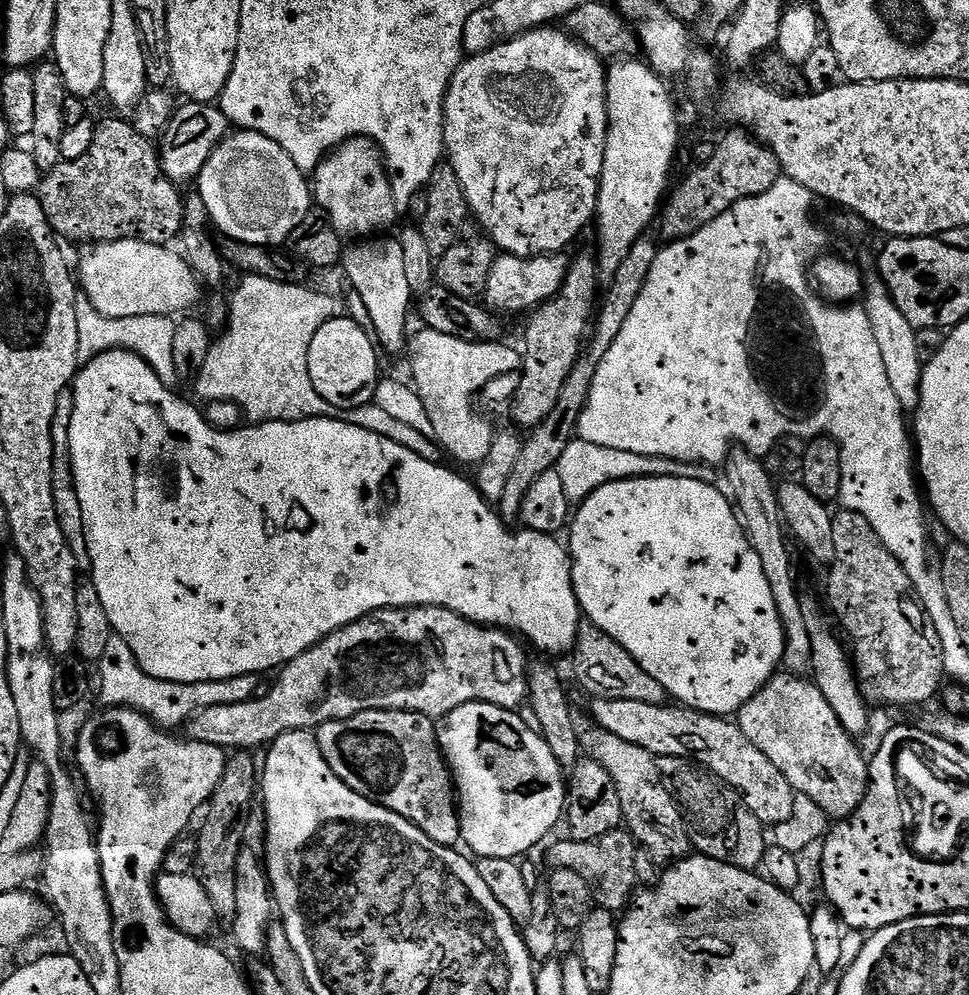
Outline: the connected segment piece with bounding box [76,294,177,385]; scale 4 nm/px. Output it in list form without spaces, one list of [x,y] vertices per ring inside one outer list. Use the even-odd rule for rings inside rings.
[[[80,294],[76,298],[78,318],[78,354],[87,362],[107,352],[121,348],[141,356],[152,367],[162,382],[171,385],[177,379],[174,366],[174,330],[177,321],[170,316],[139,316],[138,318],[106,318],[94,308],[88,297]]]

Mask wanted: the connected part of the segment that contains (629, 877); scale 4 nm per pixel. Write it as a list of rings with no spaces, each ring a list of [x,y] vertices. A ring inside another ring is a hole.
[[[627,830],[608,832],[601,840],[560,840],[548,852],[548,860],[553,869],[574,870],[594,889],[594,900],[608,912],[620,914],[629,907],[638,888],[634,870],[635,854],[638,845]]]

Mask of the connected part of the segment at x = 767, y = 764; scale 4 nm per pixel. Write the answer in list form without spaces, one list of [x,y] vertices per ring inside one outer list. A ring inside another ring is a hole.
[[[596,698],[591,701],[592,712],[596,715],[595,727],[605,728],[610,734],[642,746],[654,757],[673,756],[690,760],[714,773],[722,782],[736,789],[744,797],[746,805],[765,826],[775,826],[786,822],[794,814],[797,793],[786,782],[782,770],[742,734],[739,723],[723,716],[712,716],[709,712],[696,712],[683,706],[663,706],[648,702],[629,700],[605,700]]]

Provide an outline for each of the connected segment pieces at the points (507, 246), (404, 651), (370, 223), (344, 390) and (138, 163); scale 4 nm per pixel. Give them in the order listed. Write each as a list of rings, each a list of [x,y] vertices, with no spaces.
[[[552,26],[536,28],[533,32],[522,34],[513,40],[465,59],[454,74],[448,87],[448,101],[444,104],[444,146],[447,163],[458,174],[466,194],[469,213],[481,224],[483,235],[487,236],[501,253],[509,256],[551,256],[563,253],[576,240],[576,235],[587,224],[593,223],[596,203],[600,197],[602,162],[606,154],[608,137],[608,77],[606,64],[601,57],[573,38],[567,31],[555,32]]]
[[[383,608],[330,634],[309,652],[284,665],[275,677],[276,685],[265,696],[260,694],[246,702],[214,706],[198,713],[187,725],[187,735],[225,750],[257,750],[272,745],[287,732],[312,732],[326,722],[370,710],[417,712],[433,718],[446,718],[458,706],[467,704],[493,704],[516,710],[528,700],[529,661],[524,660],[524,652],[515,642],[507,631],[475,624],[445,608]]]
[[[364,136],[345,140],[321,160],[312,175],[313,199],[346,240],[364,240],[385,233],[398,218],[400,205],[389,182],[386,160],[374,141]]]
[[[341,314],[326,322],[318,334],[314,334],[314,342],[310,344],[308,365],[314,390],[318,390],[318,394],[322,394],[322,398],[337,410],[361,408],[373,403],[382,379],[380,356],[376,350],[378,344],[369,329],[354,322],[351,316]]]
[[[104,120],[96,124],[94,142],[86,154],[77,160],[65,160],[40,181],[40,204],[48,225],[57,237],[77,240],[84,246],[109,244],[119,240],[141,240],[151,244],[171,245],[184,228],[184,196],[172,183],[160,165],[160,153],[151,139],[136,129],[135,123],[124,120]]]

